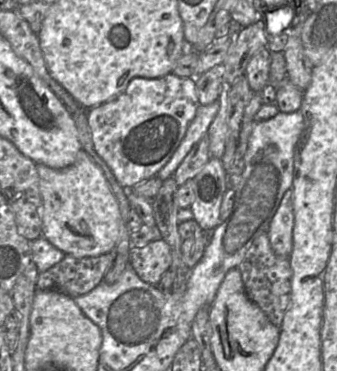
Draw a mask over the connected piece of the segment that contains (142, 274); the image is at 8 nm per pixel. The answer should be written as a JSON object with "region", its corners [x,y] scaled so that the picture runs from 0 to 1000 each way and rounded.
{"region":[[[481,642],[421,666],[389,663],[383,712],[412,749],[448,768],[469,768],[481,741],[504,725],[507,674]]]}

